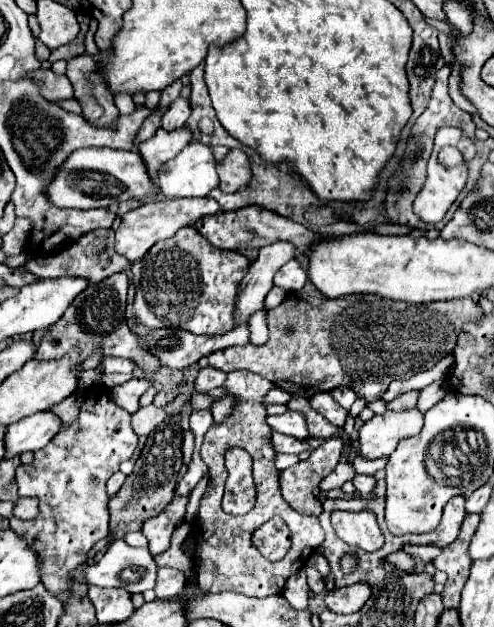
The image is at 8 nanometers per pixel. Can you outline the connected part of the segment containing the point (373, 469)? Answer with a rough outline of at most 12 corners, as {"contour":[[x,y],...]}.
{"contour":[[356,455],[353,466],[356,474],[374,475],[384,469],[387,457],[364,460]]}

